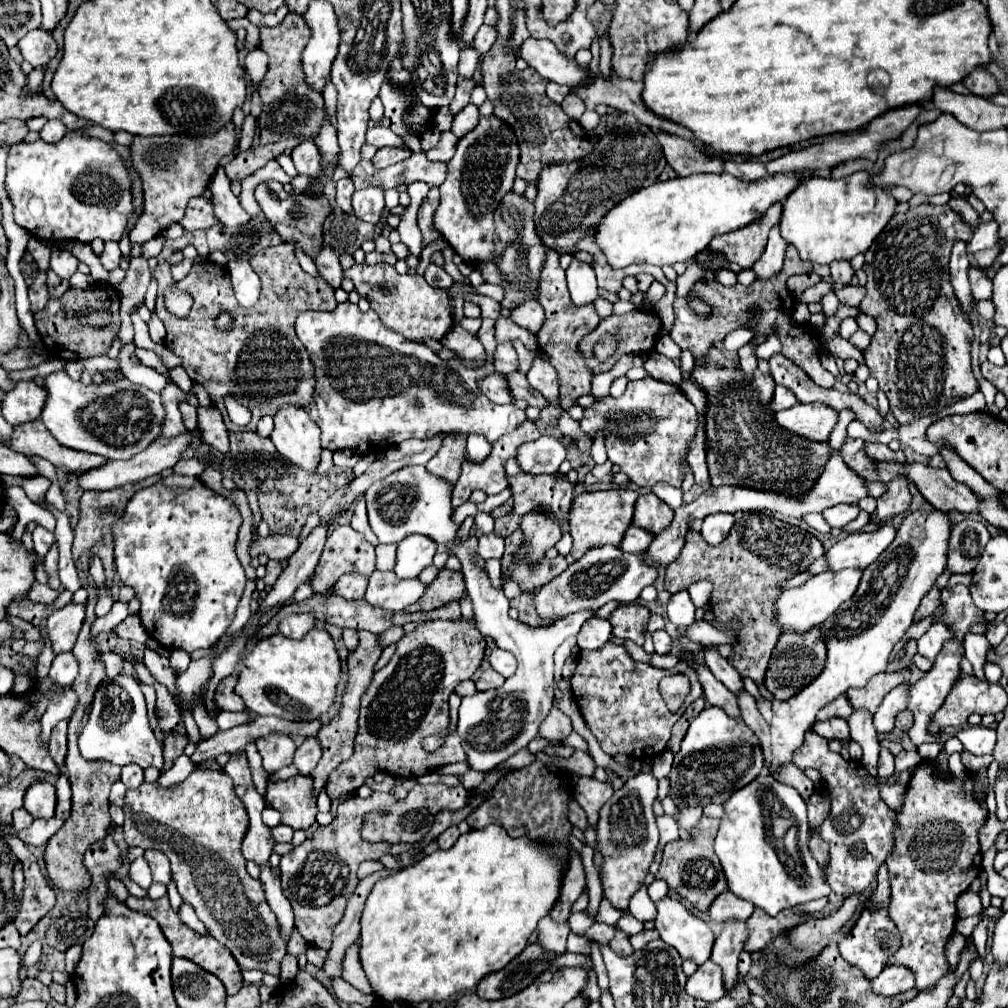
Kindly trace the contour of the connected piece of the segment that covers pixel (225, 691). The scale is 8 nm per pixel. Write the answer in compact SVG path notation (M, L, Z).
M231 675L219 685L219 693L215 693L215 707L219 711L241 711L245 707L243 699L237 693L233 693L235 681L237 681L237 677Z

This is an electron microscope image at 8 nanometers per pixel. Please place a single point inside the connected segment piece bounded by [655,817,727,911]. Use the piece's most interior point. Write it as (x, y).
(691, 867)

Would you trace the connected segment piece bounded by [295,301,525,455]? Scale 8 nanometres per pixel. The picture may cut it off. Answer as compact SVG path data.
M351 301L339 303L331 313L327 311L305 311L295 321L295 331L309 357L315 365L315 395L311 405L307 407L311 419L321 429L321 445L329 451L349 449L359 455L375 455L379 451L389 449L391 445L399 445L399 441L417 437L425 439L439 431L445 433L483 433L489 443L495 443L501 435L511 433L523 419L525 411L515 405L497 405L487 401L483 393L479 393L481 377L495 373L493 361L487 365L467 367L459 359L443 361L437 353L433 353L425 343L407 341L399 333L389 331L375 311L361 313L359 307Z

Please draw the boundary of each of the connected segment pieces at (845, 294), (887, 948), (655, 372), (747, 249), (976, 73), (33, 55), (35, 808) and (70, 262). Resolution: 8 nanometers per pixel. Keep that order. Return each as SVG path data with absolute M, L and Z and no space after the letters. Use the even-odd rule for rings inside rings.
M847 285L847 287L837 289L837 291L835 291L835 295L839 297L839 301L841 301L843 305L853 305L853 307L859 307L861 299L865 297L865 287L861 287L861 285L857 285L857 287Z
M881 865L879 873L879 885L875 889L875 893L867 899L865 903L865 909L859 917L859 921L855 923L855 927L851 929L851 933L839 941L839 951L841 951L841 957L849 963L849 965L855 965L863 971L863 975L867 979L873 979L877 977L885 963L887 963L887 957L891 953L895 953L901 945L901 937L895 929L895 925L891 923L891 919L887 917L887 905L889 905L889 881L887 881L887 865Z
M659 353L649 355L643 367L647 369L647 373L651 377L655 377L659 381L667 381L667 383L675 383L675 385L681 383L681 369L665 355L659 355Z
M773 203L759 221L753 221L751 225L743 229L735 229L723 237L715 237L711 241L709 249L711 251L721 251L727 261L737 263L741 269L751 269L751 265L761 257L767 235L775 223L779 223L781 215L781 203Z
M975 67L975 69L971 71L971 75L967 75L961 83L963 83L973 95L979 95L979 97L989 97L989 95L993 95L993 93L999 93L993 75L987 73L983 67Z
M33 29L29 31L19 43L17 43L21 55L25 61L29 61L33 67L43 67L47 65L55 53L57 53L57 43L53 41L51 33L43 29Z
M37 781L27 789L25 805L23 805L35 819L53 817L55 811L55 787L49 781Z
M53 251L51 253L51 269L61 277L61 279L69 279L75 271L77 271L77 257L69 251Z

